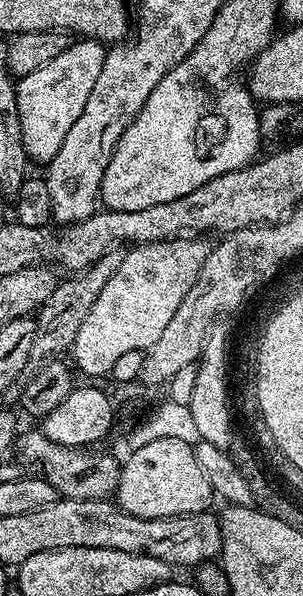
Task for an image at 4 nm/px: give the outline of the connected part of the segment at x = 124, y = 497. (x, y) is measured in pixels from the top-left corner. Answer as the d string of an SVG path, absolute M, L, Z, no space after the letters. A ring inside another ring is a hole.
M160 438L152 443L132 449L128 458L123 458L120 467L118 487L114 494L116 505L120 506L132 516L142 519L162 519L163 517L190 516L205 512L208 504L214 501L214 494L202 467L198 467L196 450L191 444L178 438Z

